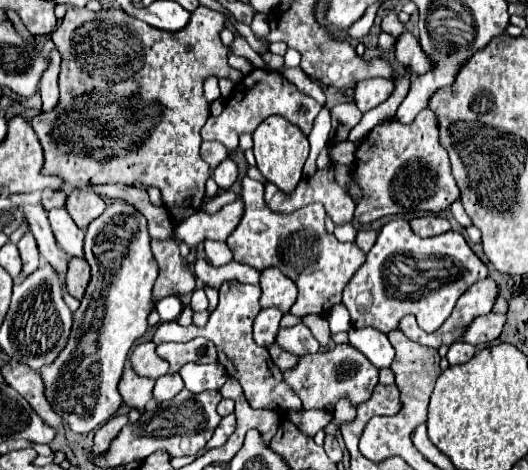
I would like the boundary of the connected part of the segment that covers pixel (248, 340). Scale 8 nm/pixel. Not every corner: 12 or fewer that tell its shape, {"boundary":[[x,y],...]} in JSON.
{"boundary":[[220,286],[204,328],[162,322],[154,344],[212,340],[252,408],[284,416],[300,398],[252,340],[260,286]]}

